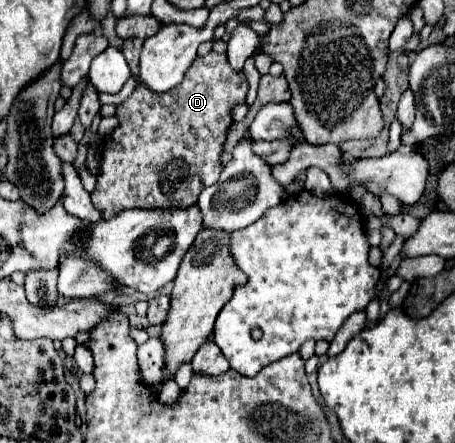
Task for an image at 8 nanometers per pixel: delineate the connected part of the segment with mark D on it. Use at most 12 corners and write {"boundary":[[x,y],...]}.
{"boundary":[[218,52],[116,110],[92,204],[190,208],[244,74]]}

